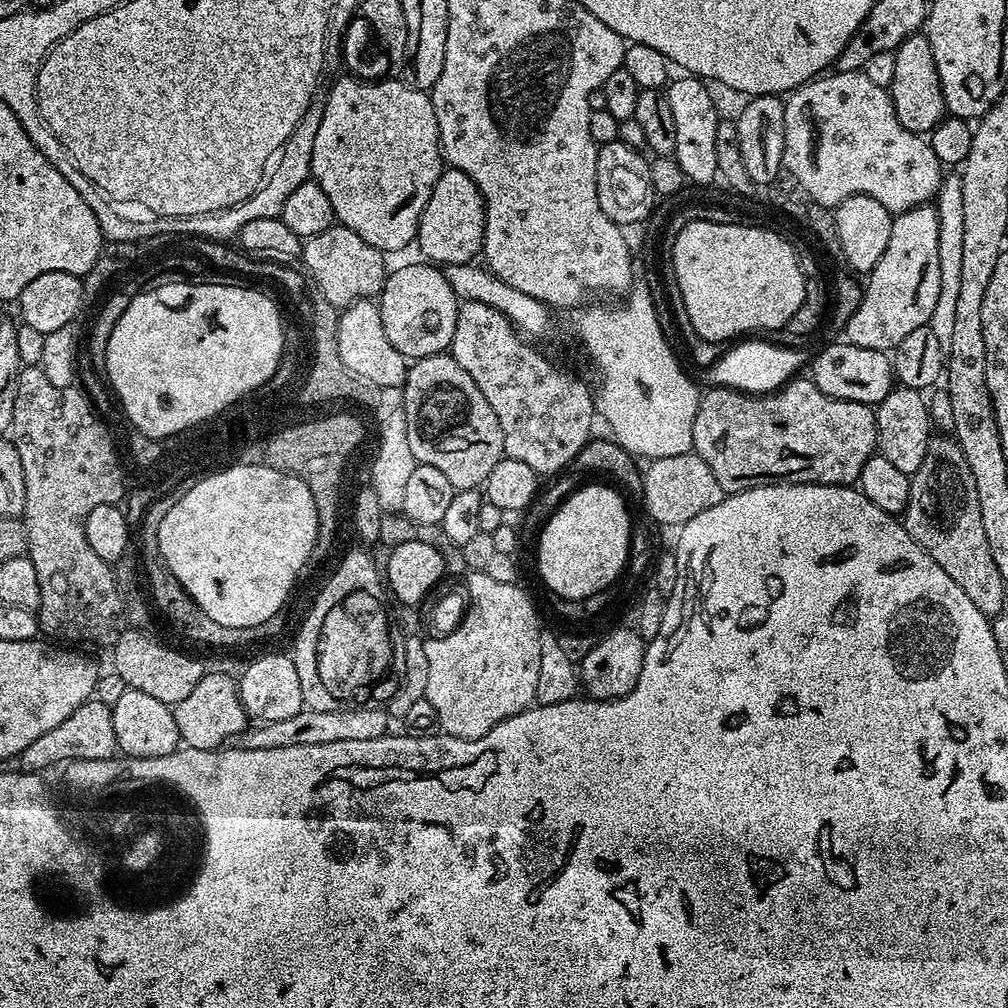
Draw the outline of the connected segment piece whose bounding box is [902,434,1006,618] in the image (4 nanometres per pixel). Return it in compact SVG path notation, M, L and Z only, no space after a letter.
M936 434L928 441L926 458L922 458L922 466L918 466L910 478L910 498L902 514L902 523L910 538L914 538L914 542L918 542L918 546L922 546L922 550L926 550L926 554L930 554L930 558L934 558L934 562L938 562L938 566L942 566L942 570L946 570L946 574L958 582L958 586L962 586L970 602L974 602L984 616L991 618L1005 611L1006 586L1002 582L1002 574L998 574L998 566L994 566L990 542L986 542L982 510L978 507L978 490L974 490L974 474L970 474L970 466L966 466L966 458L955 439Z

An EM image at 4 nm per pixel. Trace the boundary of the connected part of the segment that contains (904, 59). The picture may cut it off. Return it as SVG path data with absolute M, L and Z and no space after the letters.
M917 34L906 38L894 53L894 78L890 95L898 122L911 132L931 133L945 119L946 109L942 98L942 86L938 82L938 70L934 66L934 54L930 50L927 35Z

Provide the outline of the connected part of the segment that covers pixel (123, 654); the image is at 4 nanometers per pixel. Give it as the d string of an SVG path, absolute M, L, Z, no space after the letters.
M125 630L121 632L116 643L111 645L111 667L134 690L142 690L142 694L150 694L150 698L158 698L158 702L174 706L187 698L194 686L198 686L204 677L206 665L192 656L183 656L176 648L167 648L160 640L155 640L144 630Z

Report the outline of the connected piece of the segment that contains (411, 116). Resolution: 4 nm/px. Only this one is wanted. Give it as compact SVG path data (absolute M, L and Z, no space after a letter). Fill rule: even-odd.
M359 78L347 79L338 81L329 90L328 100L323 101L322 122L318 126L318 134L314 134L310 176L318 186L322 186L326 198L330 198L330 206L334 206L337 221L354 230L354 234L358 234L358 238L366 242L368 236L364 236L364 224L380 224L380 220L384 220L384 224L400 224L400 228L404 228L404 224L412 224L408 232L400 232L400 228L380 228L380 236L384 236L384 240L376 240L376 236L372 236L370 246L376 247L380 244L378 251L385 254L400 252L408 243L411 245L415 241L422 210L425 209L426 202L429 201L430 194L433 193L433 188L444 169L432 98L429 93L411 88L408 84L400 88L404 82L400 78L375 82ZM372 188L378 193L384 192L384 196L368 196ZM356 196L360 196L360 200L368 196L368 204L356 204Z

